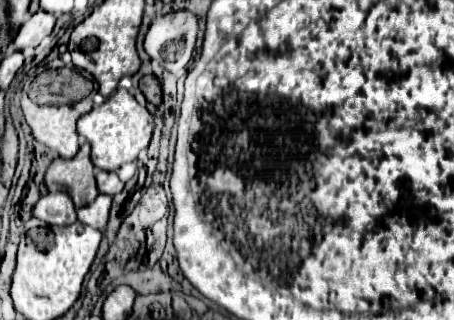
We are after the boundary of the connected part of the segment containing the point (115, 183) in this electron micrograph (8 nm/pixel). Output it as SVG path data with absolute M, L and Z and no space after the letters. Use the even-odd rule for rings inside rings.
M98 170L96 172L96 182L98 182L98 190L102 194L108 194L108 196L116 196L124 188L124 182L118 178L116 172Z

